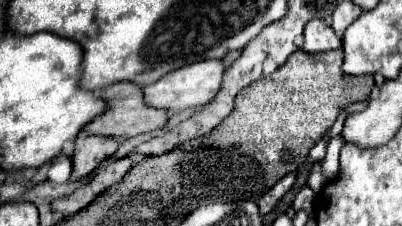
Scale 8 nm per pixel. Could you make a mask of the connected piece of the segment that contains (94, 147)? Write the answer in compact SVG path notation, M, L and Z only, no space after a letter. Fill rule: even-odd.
M80 134L76 138L76 148L74 148L74 170L72 170L72 180L80 180L88 176L92 170L98 168L98 164L112 156L120 146L118 138L112 136L86 136Z

